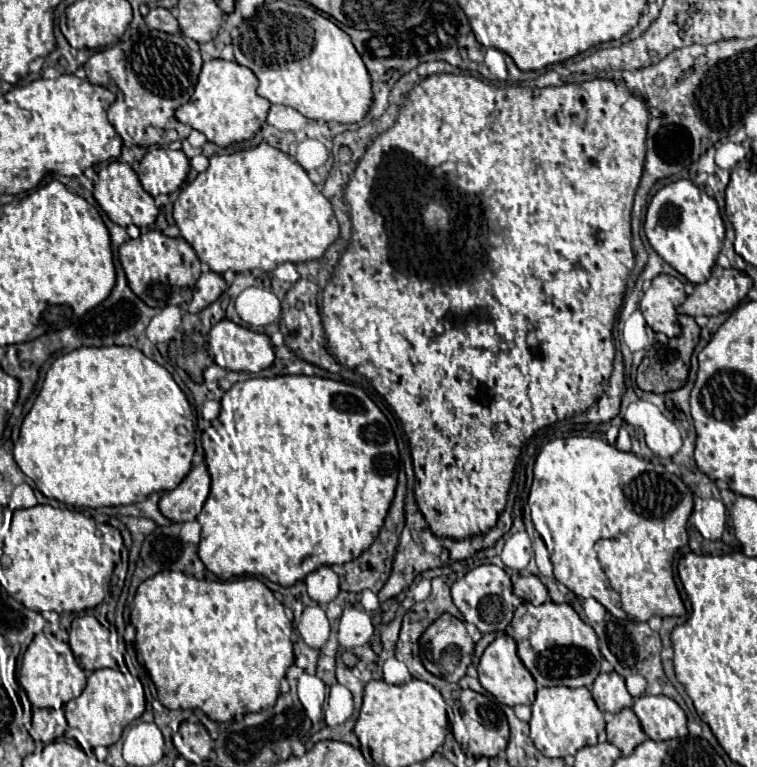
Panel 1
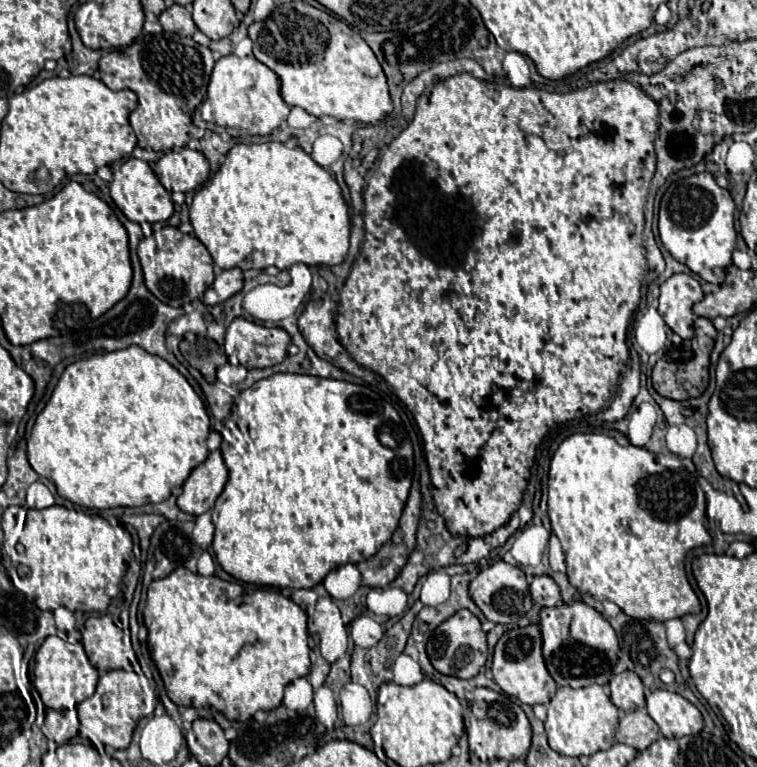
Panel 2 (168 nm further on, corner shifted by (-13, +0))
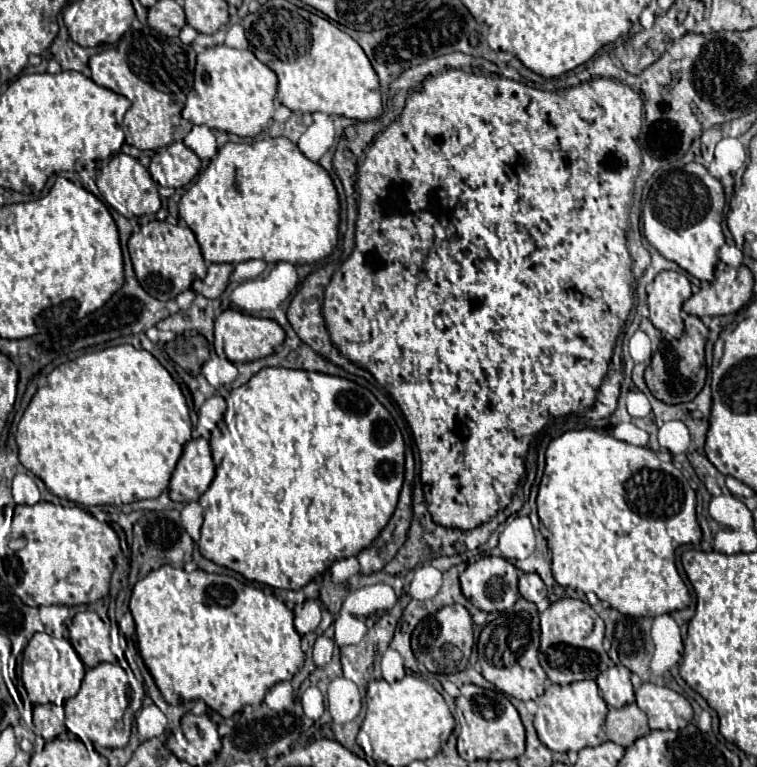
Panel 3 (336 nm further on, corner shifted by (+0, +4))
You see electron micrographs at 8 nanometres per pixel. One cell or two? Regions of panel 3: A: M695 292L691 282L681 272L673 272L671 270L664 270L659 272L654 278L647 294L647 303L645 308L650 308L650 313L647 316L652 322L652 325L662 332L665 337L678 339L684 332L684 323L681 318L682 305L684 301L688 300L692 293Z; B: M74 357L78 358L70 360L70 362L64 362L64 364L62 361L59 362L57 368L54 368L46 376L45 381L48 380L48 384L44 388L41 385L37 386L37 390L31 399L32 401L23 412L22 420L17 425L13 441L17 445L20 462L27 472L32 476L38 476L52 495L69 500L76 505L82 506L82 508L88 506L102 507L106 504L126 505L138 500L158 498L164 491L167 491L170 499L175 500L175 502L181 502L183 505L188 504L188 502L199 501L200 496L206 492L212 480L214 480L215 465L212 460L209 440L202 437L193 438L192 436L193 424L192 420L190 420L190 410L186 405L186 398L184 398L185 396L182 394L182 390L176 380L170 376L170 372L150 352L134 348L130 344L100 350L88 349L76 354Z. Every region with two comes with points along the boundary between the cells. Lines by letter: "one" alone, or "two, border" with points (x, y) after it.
A: one
B: two, border (192, 437), (183, 446), (171, 473), (167, 490)

